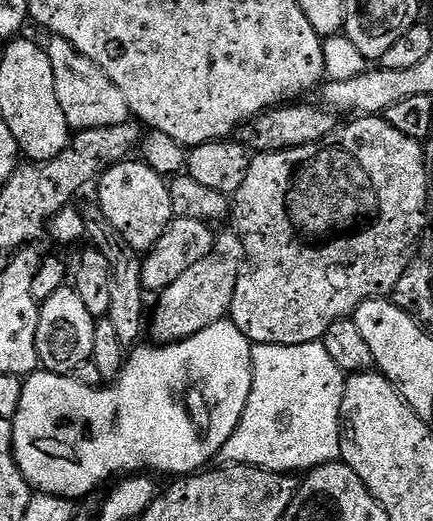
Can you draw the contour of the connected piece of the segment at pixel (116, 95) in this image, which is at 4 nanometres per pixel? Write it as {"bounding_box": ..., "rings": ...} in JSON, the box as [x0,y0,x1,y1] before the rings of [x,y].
{"bounding_box":[45,37,129,131],"rings":[[[52,37],[45,49],[53,68],[53,80],[56,81],[57,100],[64,109],[65,118],[72,131],[89,128],[105,128],[113,124],[128,121],[129,111],[125,96],[121,96],[121,88],[109,80],[109,76],[93,60],[89,60],[81,52],[75,50],[64,38]]]}

